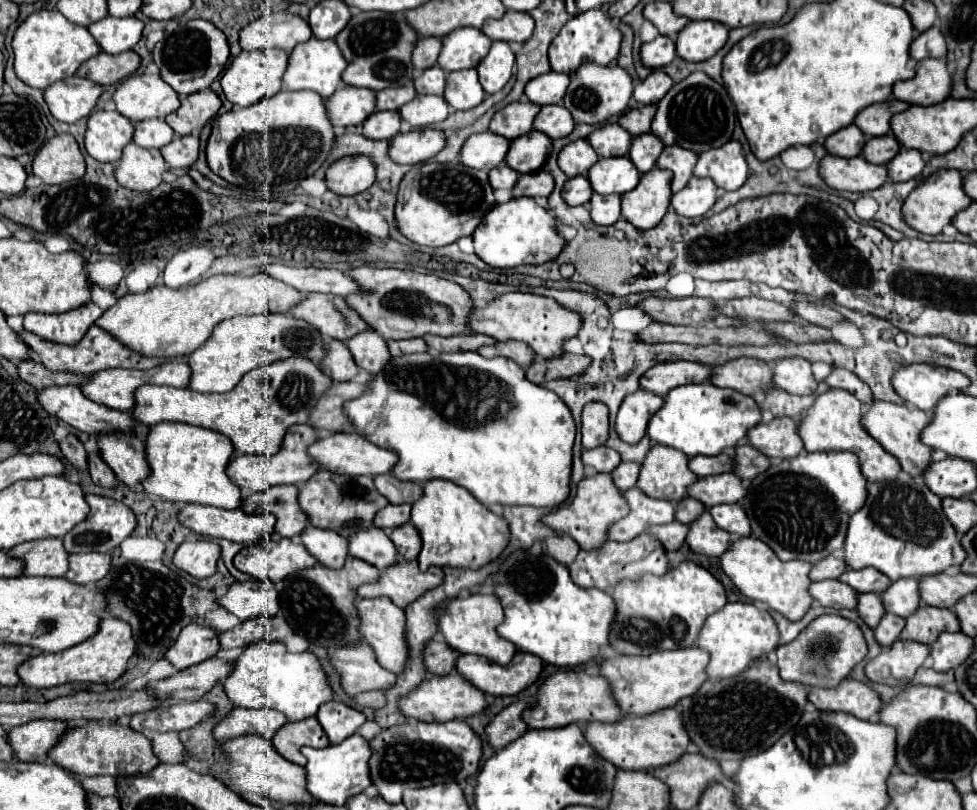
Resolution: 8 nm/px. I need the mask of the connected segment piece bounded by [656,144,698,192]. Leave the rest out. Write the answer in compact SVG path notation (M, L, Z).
M674 144L674 146L666 146L664 148L664 152L658 158L656 166L664 168L664 170L670 170L674 174L674 178L672 178L672 192L680 192L688 184L688 180L692 178L696 162L698 162L698 154L696 152L678 148Z

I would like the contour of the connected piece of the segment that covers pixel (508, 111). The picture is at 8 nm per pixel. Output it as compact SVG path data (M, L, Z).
M514 102L498 110L490 122L490 130L508 140L530 134L534 130L534 118L538 116L540 106L532 102Z

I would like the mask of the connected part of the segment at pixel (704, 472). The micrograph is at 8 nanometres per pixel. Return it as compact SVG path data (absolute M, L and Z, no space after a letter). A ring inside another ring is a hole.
M718 454L718 456L694 456L688 460L688 468L696 476L710 476L710 474L722 474L732 470L732 456L730 454Z

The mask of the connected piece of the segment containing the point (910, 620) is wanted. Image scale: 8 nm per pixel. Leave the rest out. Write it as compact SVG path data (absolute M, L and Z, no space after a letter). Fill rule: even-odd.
M920 604L920 608L906 618L906 628L902 630L902 640L914 640L922 644L932 644L940 632L958 632L958 618L948 608L932 608Z

